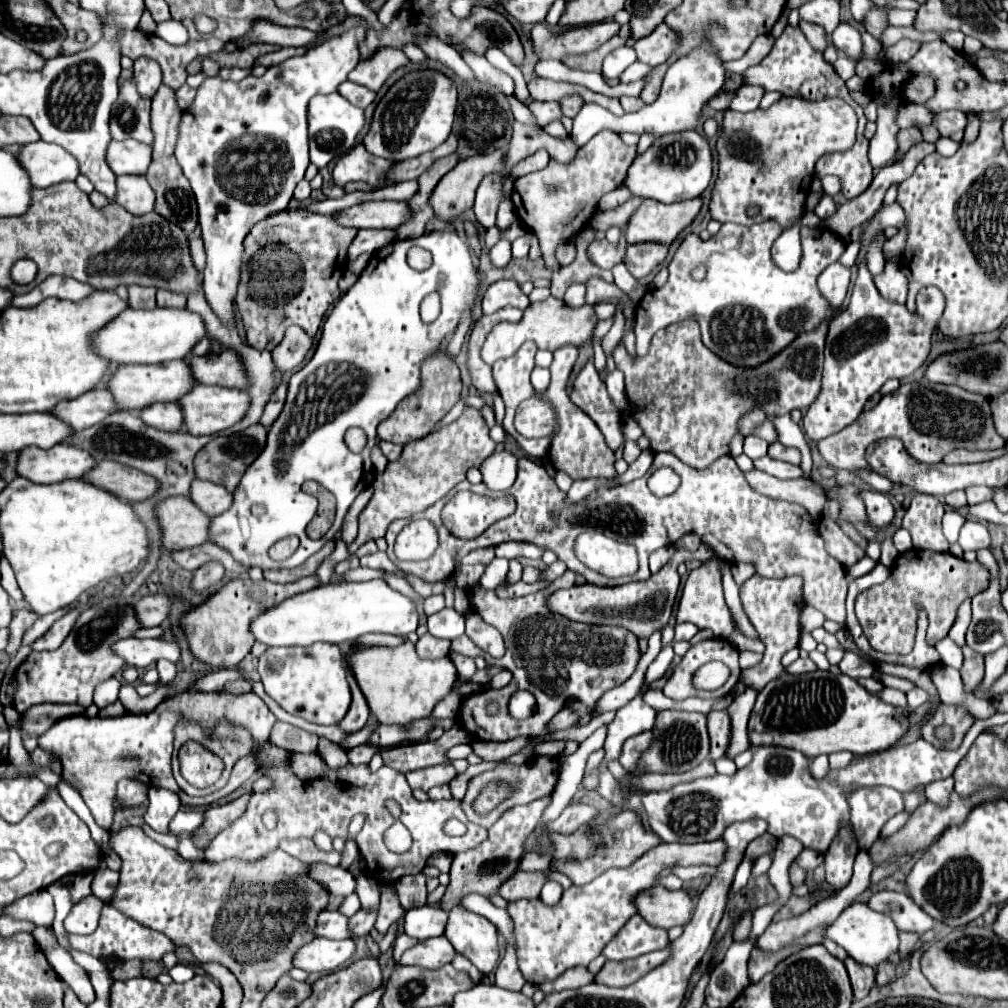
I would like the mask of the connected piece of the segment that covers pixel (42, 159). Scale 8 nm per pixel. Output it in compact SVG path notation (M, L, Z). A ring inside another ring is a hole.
M43 140L25 144L17 152L17 158L23 162L31 178L31 186L35 188L49 188L79 176L77 160L57 144L47 144Z

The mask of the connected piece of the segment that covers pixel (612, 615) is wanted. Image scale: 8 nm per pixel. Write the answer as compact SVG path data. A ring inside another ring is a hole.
M701 543L699 550L689 553L684 549L677 549L671 558L657 574L653 574L649 580L643 582L629 582L623 586L615 588L601 588L593 584L579 584L571 586L565 590L555 590L549 598L547 604L553 612L563 614L569 620L583 622L583 624L607 624L607 626L623 626L631 630L639 640L649 638L653 632L663 630L669 624L675 596L679 590L679 574L677 574L677 564L684 560L699 560L705 562L715 555L713 550Z

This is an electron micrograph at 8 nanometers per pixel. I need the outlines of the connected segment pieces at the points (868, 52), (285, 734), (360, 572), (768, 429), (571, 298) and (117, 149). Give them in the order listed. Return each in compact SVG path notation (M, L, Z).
M863 32L861 36L863 36L863 42L865 42L865 52L863 52L865 60L871 60L871 58L877 60L879 52L881 52L881 42L877 38L873 38L869 32Z
M277 722L277 726L271 730L273 744L293 750L293 752L315 752L319 738L307 730L301 730L297 726L291 726L287 722Z
M358 567L356 569L350 570L344 574L344 581L369 581L376 578L383 578L384 572L380 570L370 569L366 567Z
M767 420L767 422L763 422L763 426L759 426L759 428L757 428L755 436L759 436L759 438L767 440L769 444L773 444L773 442L777 442L777 440L779 440L777 430L775 430L775 426L773 426L769 420Z
M573 282L573 284L567 288L565 304L567 304L567 306L573 306L573 308L583 306L583 304L585 304L585 284Z
M123 140L123 142L111 142L107 148L107 164L109 168L121 176L121 174L145 174L151 164L151 146L135 142L135 140Z

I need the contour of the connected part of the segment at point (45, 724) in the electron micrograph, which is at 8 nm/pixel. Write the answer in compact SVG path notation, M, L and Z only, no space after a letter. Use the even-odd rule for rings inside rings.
M35 704L21 714L21 732L29 736L41 736L53 722L71 714L83 714L85 708L77 704Z

